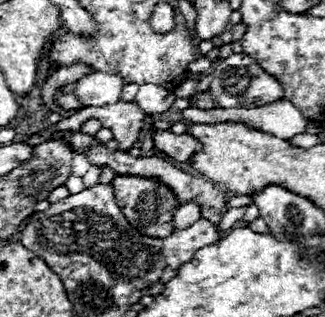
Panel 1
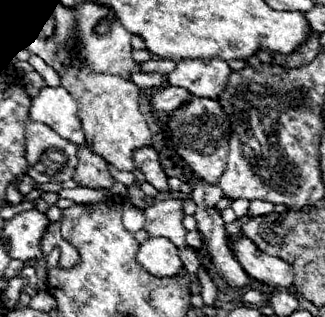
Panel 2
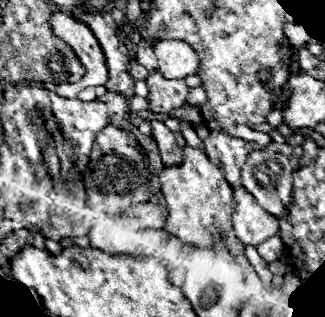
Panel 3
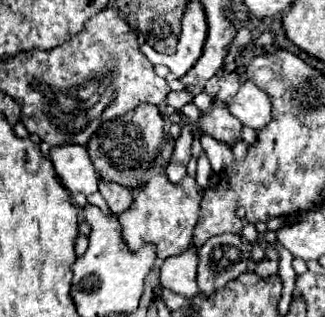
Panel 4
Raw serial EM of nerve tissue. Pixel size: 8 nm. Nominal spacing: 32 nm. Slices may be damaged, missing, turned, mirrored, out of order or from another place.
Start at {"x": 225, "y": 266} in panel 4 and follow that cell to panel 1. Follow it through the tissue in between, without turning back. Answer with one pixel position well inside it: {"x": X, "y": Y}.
{"x": 238, "y": 81}

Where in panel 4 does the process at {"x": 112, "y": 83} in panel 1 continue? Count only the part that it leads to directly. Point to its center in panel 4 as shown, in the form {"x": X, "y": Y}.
{"x": 252, "y": 107}

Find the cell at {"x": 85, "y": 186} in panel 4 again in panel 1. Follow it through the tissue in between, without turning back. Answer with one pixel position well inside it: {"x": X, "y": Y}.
{"x": 181, "y": 245}

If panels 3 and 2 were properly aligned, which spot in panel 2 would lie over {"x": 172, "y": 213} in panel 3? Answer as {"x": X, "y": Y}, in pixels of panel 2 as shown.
{"x": 136, "y": 105}

